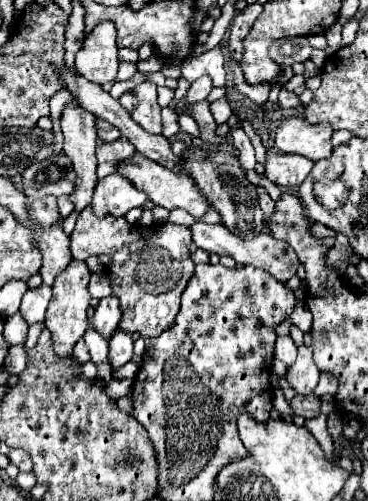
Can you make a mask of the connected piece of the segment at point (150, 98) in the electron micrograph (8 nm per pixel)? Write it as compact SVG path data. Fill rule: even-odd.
M143 82L133 90L139 98L139 108L131 114L131 118L143 126L143 130L151 134L161 134L161 106L157 102L157 86L153 82Z

